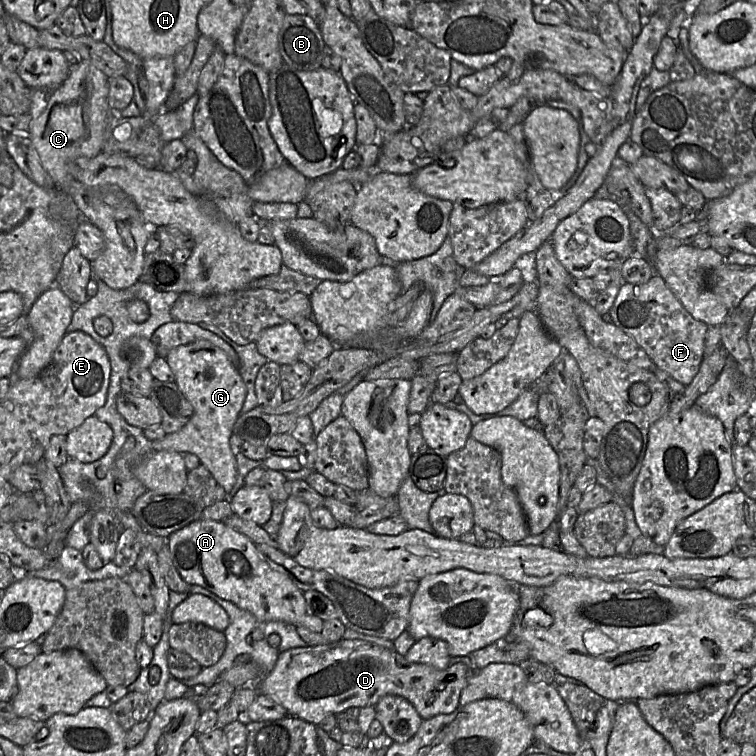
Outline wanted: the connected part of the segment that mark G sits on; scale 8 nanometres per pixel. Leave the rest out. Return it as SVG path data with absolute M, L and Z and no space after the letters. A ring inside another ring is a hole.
M207 340L178 346L168 353L165 360L175 375L178 388L193 406L193 415L178 432L151 441L151 450L195 454L229 498L237 479L236 459L230 447L230 438L245 402L245 382L228 356Z

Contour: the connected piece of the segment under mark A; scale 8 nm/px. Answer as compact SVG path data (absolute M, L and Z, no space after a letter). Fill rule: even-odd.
M199 519L174 532L167 537L167 540L171 561L188 584L199 585L209 590L221 599L230 601L251 613L261 622L282 621L321 633L324 621L307 613L303 592L287 575L273 570L248 537L235 532L220 521Z

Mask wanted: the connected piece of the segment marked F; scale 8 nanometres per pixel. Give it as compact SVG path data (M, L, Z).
M658 274L644 284L624 283L609 311L609 320L630 335L652 362L684 386L697 375L704 357L708 325L695 319Z

